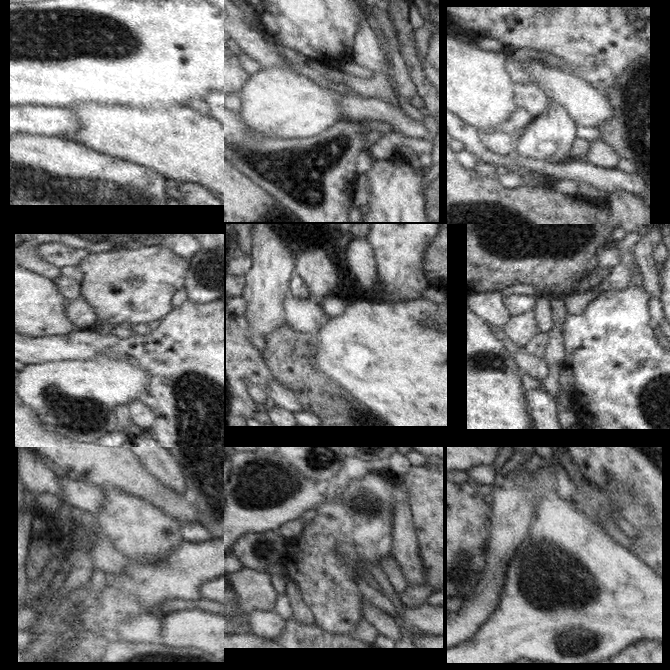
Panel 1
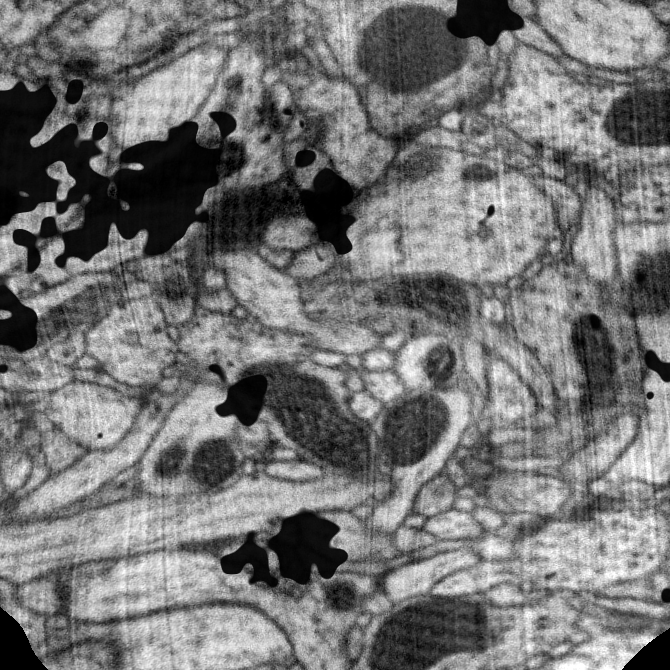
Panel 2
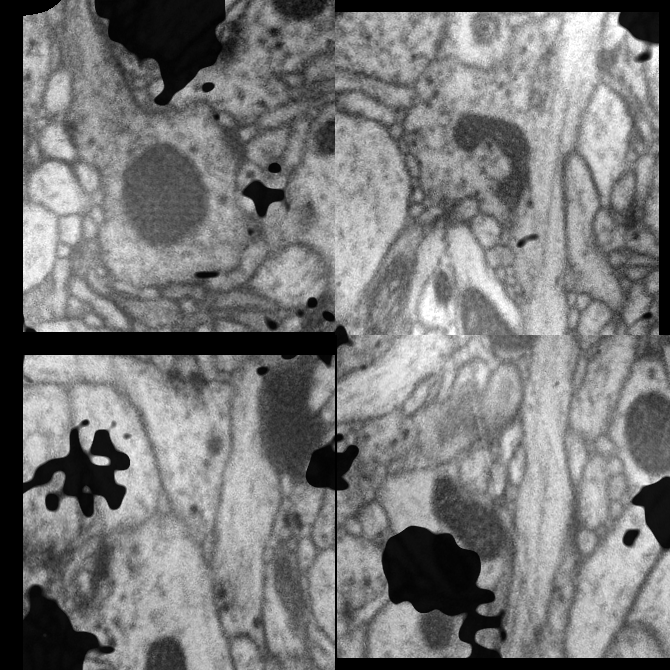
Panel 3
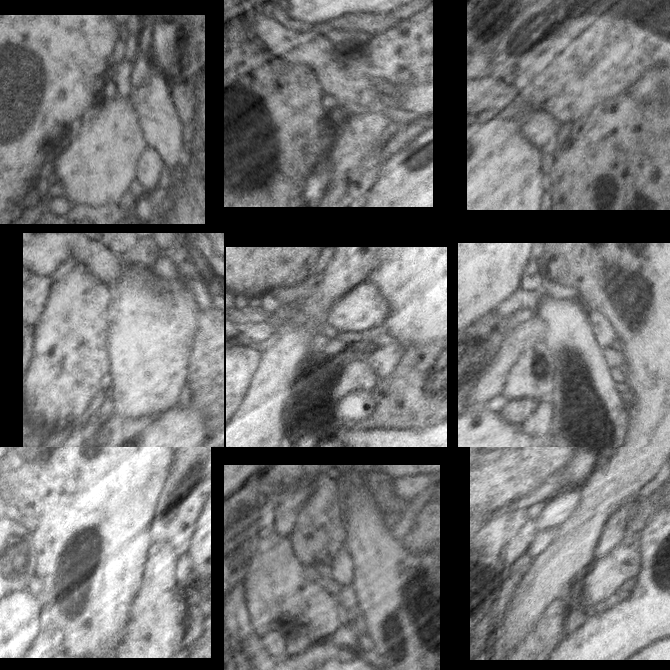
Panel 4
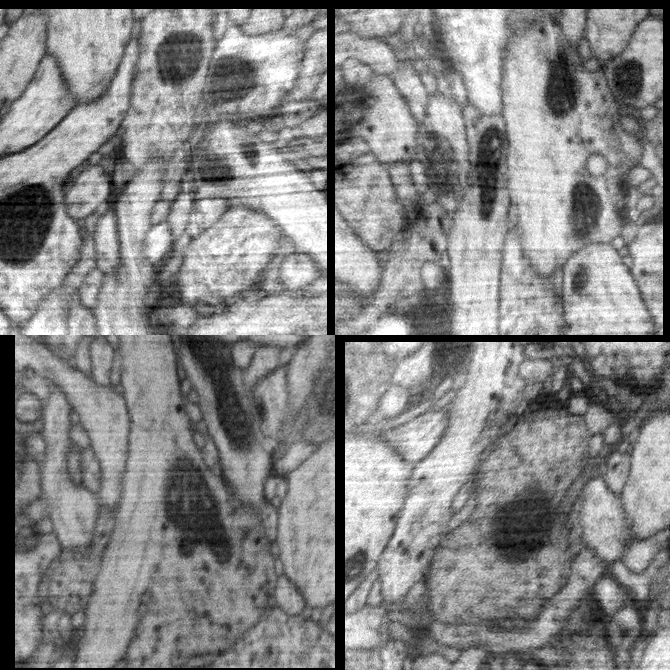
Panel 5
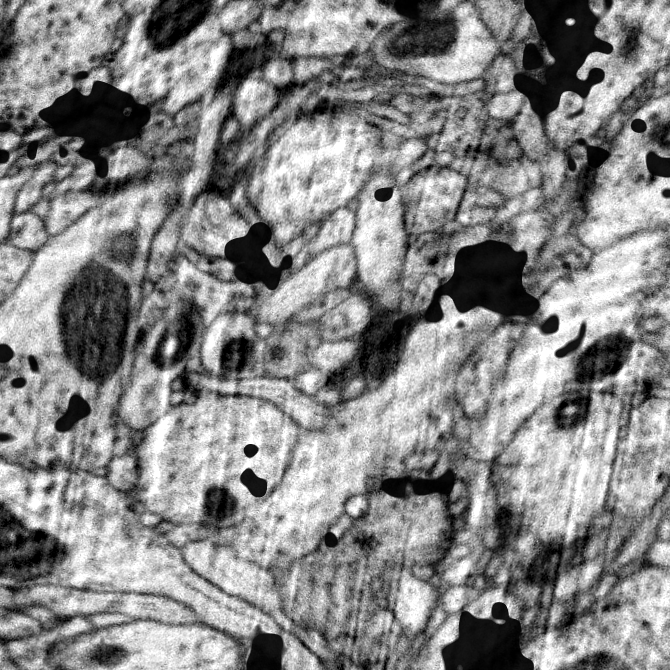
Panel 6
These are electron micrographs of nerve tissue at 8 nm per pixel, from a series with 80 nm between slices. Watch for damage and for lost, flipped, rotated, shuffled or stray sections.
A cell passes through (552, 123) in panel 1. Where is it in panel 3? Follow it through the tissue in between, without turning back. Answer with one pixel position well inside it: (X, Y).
(52, 185)

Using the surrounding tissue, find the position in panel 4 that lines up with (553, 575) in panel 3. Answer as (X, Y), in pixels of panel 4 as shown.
(524, 647)

